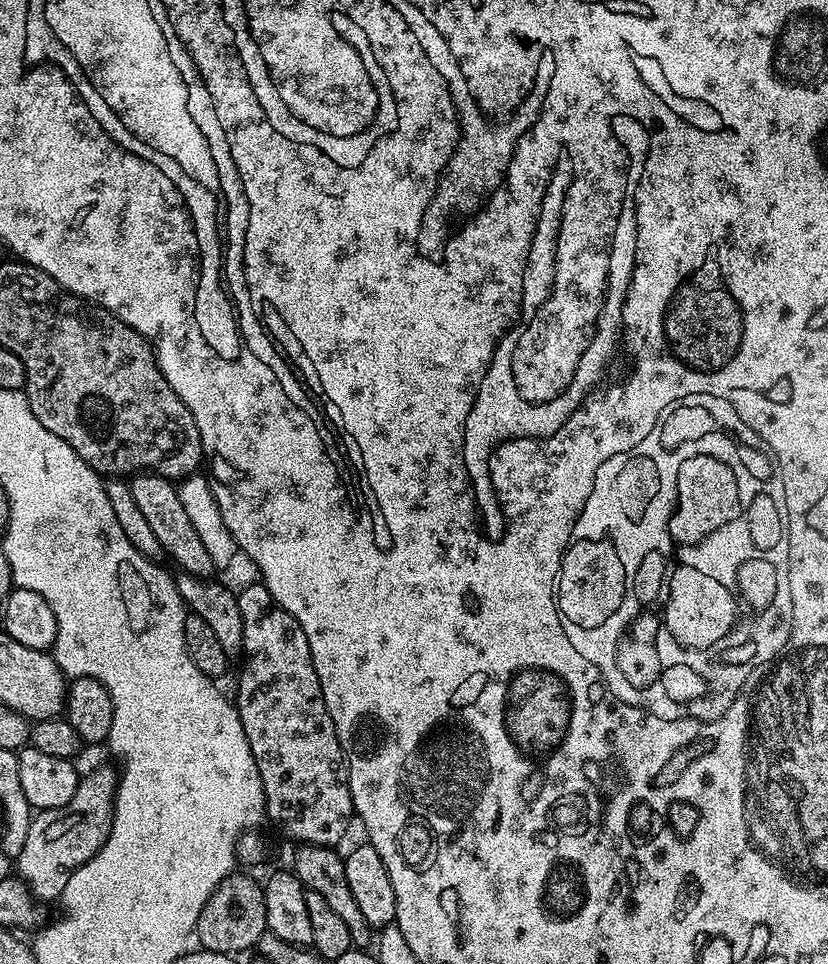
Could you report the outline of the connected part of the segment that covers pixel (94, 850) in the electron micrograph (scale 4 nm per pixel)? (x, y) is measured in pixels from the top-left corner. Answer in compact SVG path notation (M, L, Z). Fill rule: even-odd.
M115 767L85 771L78 782L78 790L74 790L74 798L70 798L66 806L45 808L33 815L22 854L14 858L14 868L37 901L59 901L62 890L66 890L66 882L70 882L70 874L90 862L106 842L112 829L117 779Z

